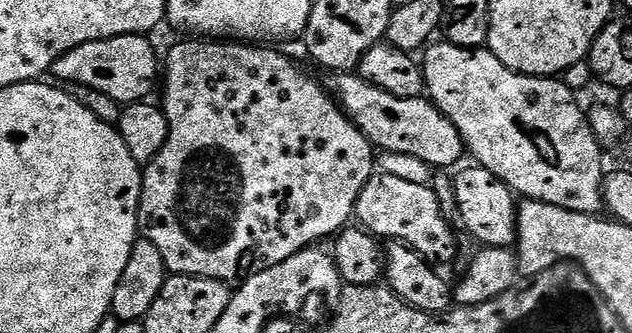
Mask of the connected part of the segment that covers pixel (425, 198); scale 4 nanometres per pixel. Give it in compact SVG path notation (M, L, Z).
M377 172L366 183L366 187L362 187L362 195L358 195L355 220L373 237L388 237L389 242L401 241L433 266L445 267L456 257L456 237L444 218L444 209L434 190L426 185L406 183L406 179Z

